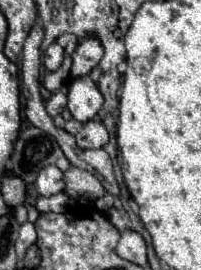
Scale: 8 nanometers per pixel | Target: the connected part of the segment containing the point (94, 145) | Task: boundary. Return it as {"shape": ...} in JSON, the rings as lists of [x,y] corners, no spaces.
{"shape":[[[93,119],[81,127],[81,131],[75,135],[75,139],[77,139],[77,147],[81,147],[81,149],[99,149],[99,147],[107,145],[109,133],[99,119]]]}

